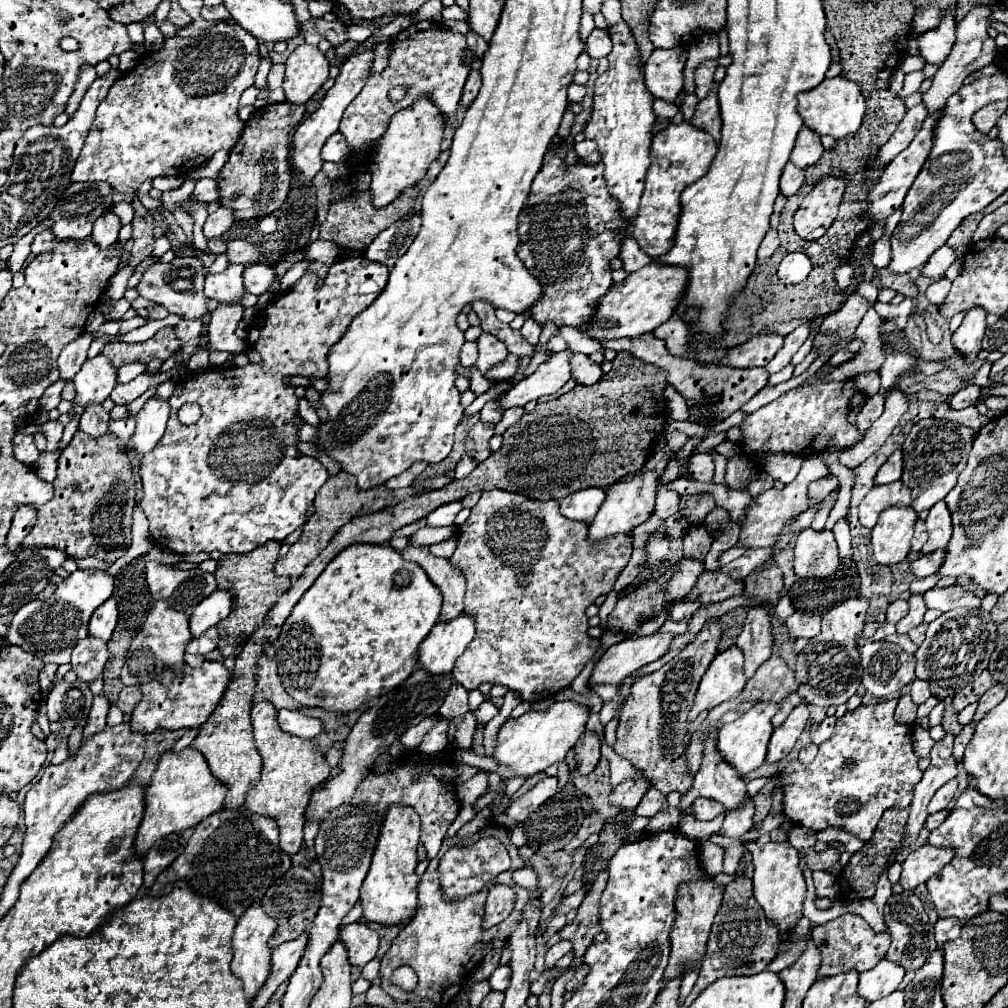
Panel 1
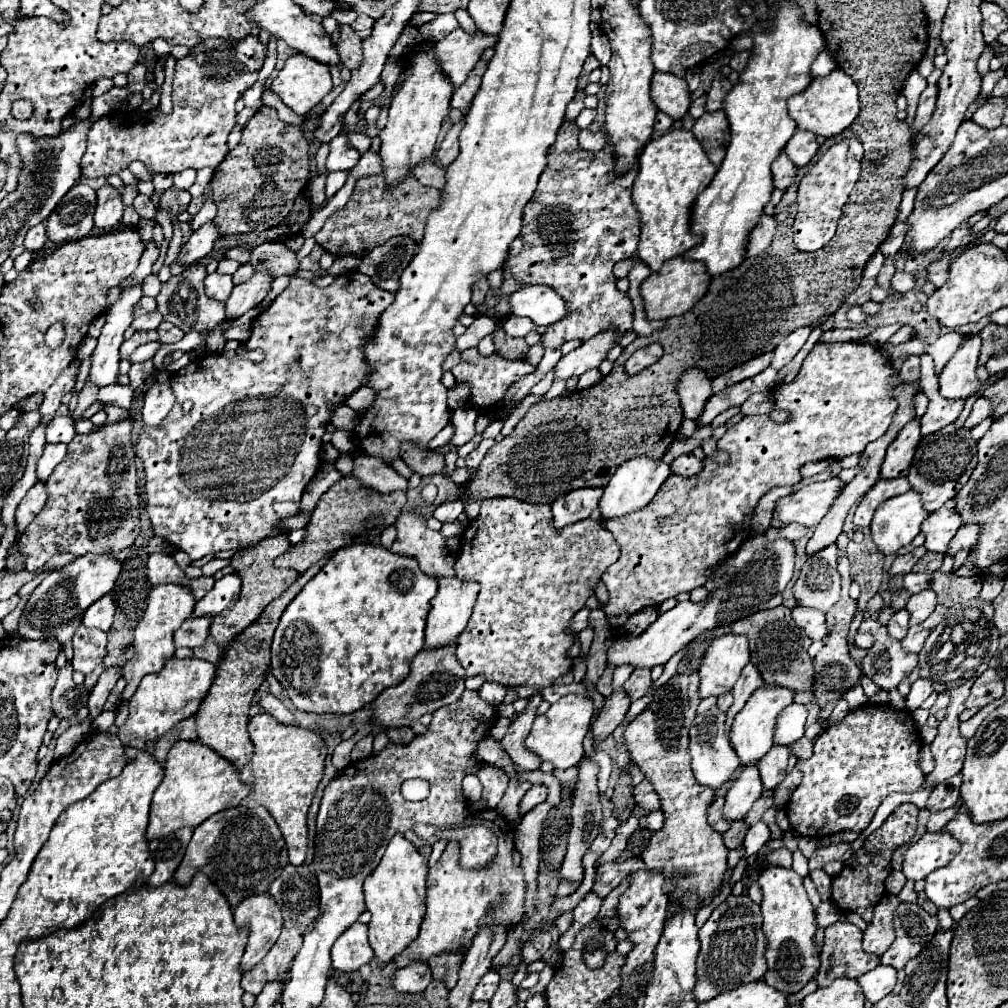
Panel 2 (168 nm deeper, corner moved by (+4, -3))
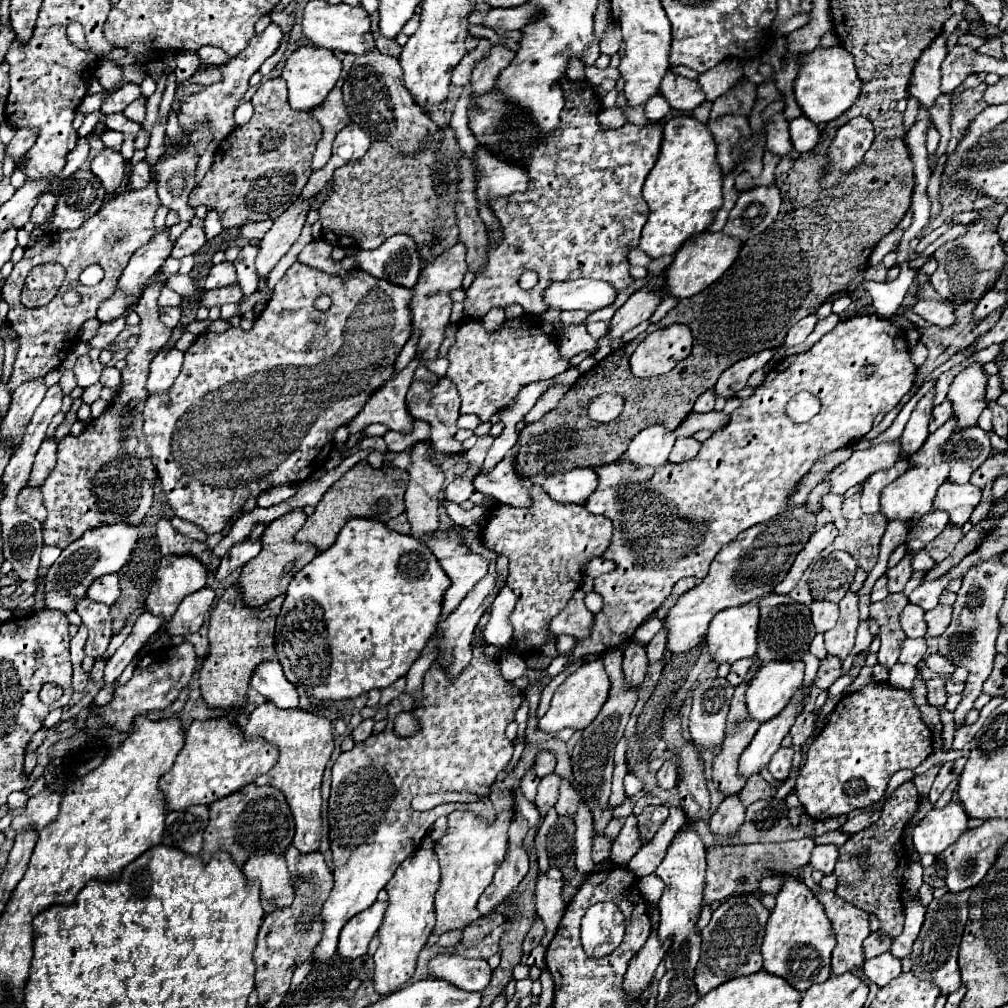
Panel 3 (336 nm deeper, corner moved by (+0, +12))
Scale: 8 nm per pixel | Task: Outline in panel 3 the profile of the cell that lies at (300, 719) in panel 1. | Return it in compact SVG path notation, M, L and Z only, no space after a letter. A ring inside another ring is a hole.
M278 658L262 660L252 674L250 686L274 702L278 708L298 708L296 686L290 684L278 664Z

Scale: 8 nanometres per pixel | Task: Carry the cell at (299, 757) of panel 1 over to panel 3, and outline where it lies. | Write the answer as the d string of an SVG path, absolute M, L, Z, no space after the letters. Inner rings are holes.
M272 702L260 704L250 716L246 726L242 728L244 736L250 738L264 738L280 748L280 758L274 764L274 768L262 776L256 778L258 786L274 786L284 792L292 814L296 822L296 836L294 846L302 852L316 852L318 842L322 840L322 818L320 818L320 782L324 768L330 760L330 754L334 750L334 734L330 720L326 716L310 714L300 708L294 710L282 710Z

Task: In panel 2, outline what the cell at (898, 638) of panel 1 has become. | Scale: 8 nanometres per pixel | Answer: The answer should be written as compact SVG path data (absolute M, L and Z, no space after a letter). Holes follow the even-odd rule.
M922 625L918 627L910 627L906 637L900 641L902 649L904 651L912 651L912 653L918 653L922 647L924 647L924 641L926 641L926 635L930 635L928 629L924 629Z

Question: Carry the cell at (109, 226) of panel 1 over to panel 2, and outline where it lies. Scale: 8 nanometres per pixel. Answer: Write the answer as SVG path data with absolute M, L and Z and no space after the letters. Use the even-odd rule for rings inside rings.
M104 185L96 193L98 193L98 207L94 213L94 227L98 231L110 233L118 229L122 223L122 213L124 213L122 197L112 185Z

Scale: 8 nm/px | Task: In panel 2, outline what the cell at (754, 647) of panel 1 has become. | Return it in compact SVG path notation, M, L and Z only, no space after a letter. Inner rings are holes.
M748 663L744 669L742 669L742 675L740 679L736 681L736 685L732 687L732 695L734 695L734 703L730 707L730 711L726 713L728 719L726 719L726 731L730 729L730 723L734 721L734 715L744 707L744 703L748 701L748 697L764 685L764 679L760 675L760 671L754 667L754 663Z

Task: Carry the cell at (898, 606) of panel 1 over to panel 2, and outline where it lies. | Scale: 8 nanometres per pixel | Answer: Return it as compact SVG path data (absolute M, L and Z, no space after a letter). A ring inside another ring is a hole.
M906 609L896 611L896 613L892 615L890 623L888 623L888 633L890 633L894 639L898 639L898 641L904 639L904 635L906 635L906 631L908 631L908 619L910 619L910 615L908 615Z

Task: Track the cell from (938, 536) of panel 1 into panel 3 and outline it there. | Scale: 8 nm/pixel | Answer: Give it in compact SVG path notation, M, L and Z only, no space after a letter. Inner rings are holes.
M944 482L934 498L934 508L946 510L950 514L950 522L962 528L972 516L974 508L980 504L980 496L982 496L982 488L974 484L960 486L954 482Z

